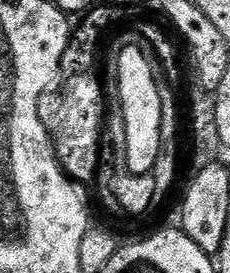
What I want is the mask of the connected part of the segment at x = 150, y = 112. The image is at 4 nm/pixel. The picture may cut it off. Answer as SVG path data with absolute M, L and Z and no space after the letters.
M128 42L128 45L121 50L120 57L116 60L114 79L118 82L118 90L122 98L122 118L126 122L126 166L134 174L150 174L154 170L154 162L158 162L162 130L162 101L158 99L158 90L154 86L150 65L146 63L146 54L142 54L142 50L134 42Z

